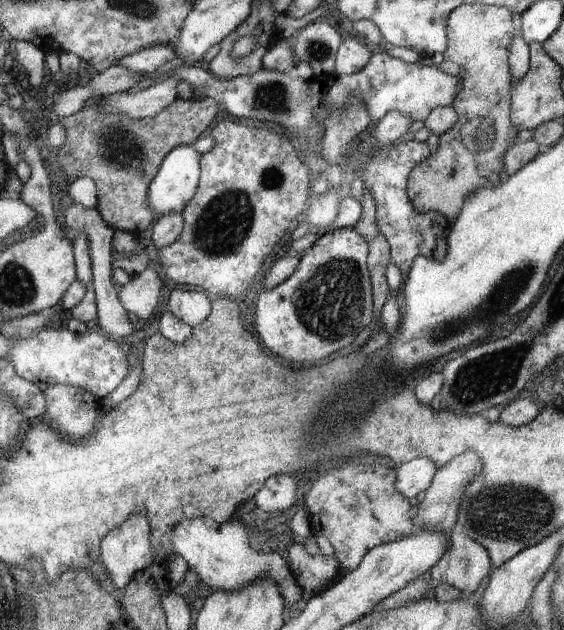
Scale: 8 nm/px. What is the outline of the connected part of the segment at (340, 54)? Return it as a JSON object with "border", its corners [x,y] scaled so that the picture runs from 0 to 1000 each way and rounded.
{"border":[[[629,59],[606,65],[594,89],[592,124],[638,114],[652,102],[658,86]]]}

